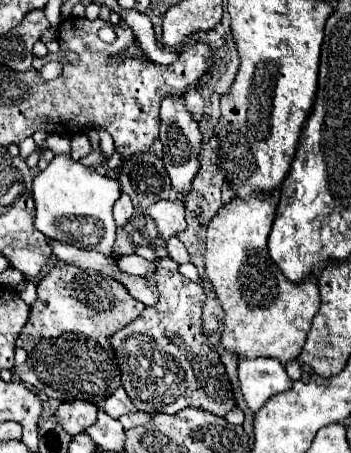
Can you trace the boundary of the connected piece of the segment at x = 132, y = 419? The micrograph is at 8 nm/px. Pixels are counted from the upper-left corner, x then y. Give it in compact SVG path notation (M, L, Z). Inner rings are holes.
M130 412L130 414L124 414L118 418L122 422L122 426L128 430L132 426L140 426L140 424L146 424L150 420L150 414L142 414L142 412Z

